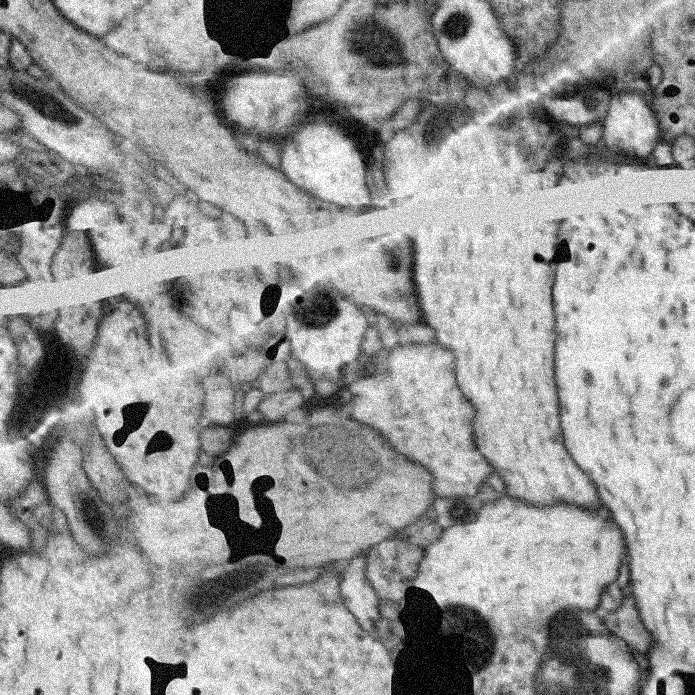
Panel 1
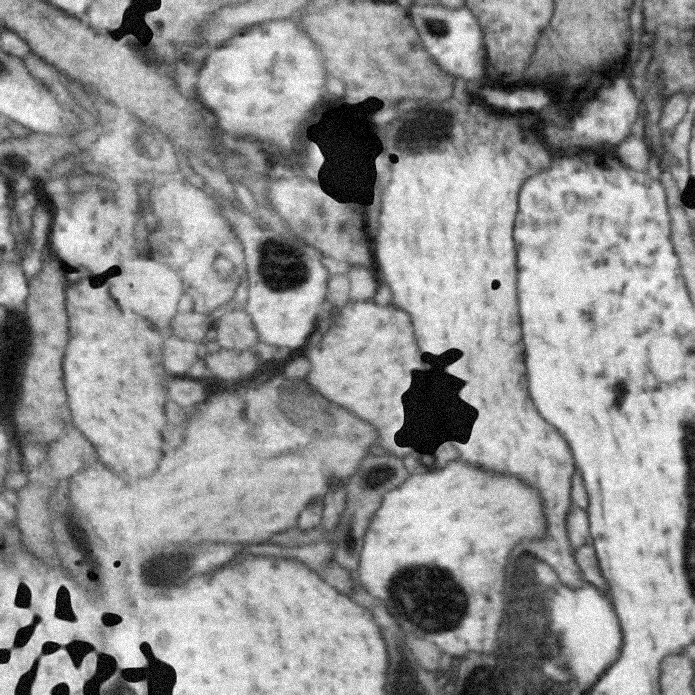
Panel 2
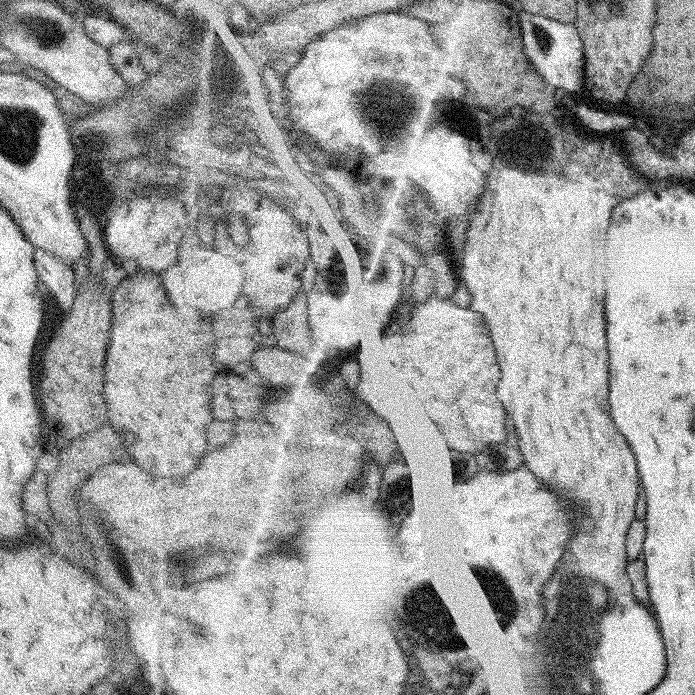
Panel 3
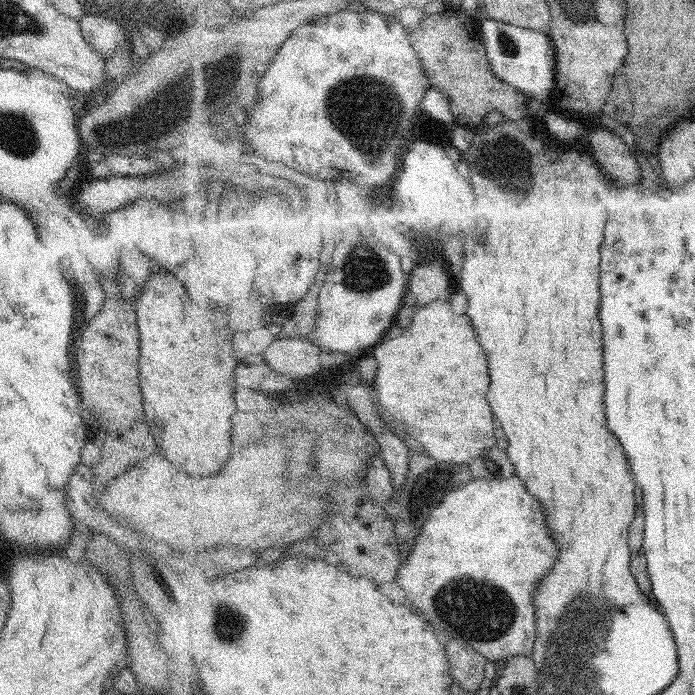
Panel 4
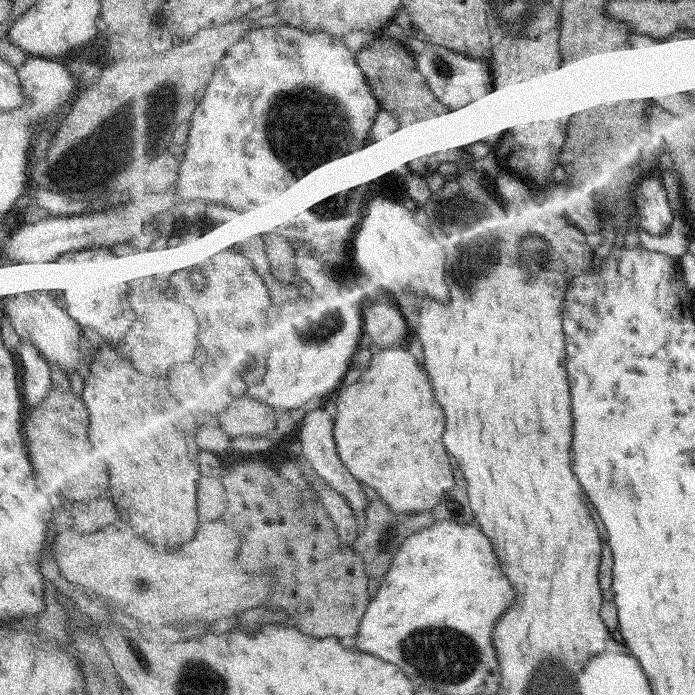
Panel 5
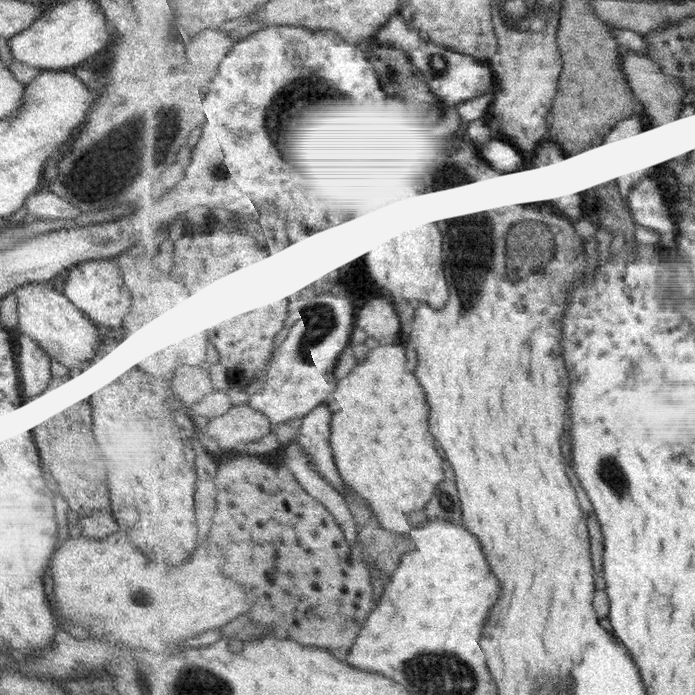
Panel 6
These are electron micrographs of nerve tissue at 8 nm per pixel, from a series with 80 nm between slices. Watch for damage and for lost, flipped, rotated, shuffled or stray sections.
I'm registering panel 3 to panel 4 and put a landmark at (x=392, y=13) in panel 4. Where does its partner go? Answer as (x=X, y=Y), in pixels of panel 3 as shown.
(x=424, y=14)

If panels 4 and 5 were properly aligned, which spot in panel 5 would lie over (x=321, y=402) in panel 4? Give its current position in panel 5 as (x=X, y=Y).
(x=284, y=461)

